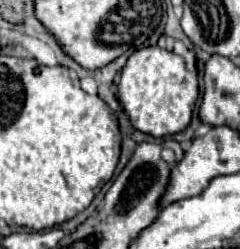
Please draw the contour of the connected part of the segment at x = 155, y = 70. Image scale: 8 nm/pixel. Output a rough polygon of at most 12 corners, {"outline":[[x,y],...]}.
{"outline":[[160,46],[136,50],[118,100],[132,128],[182,132],[198,76]]}

